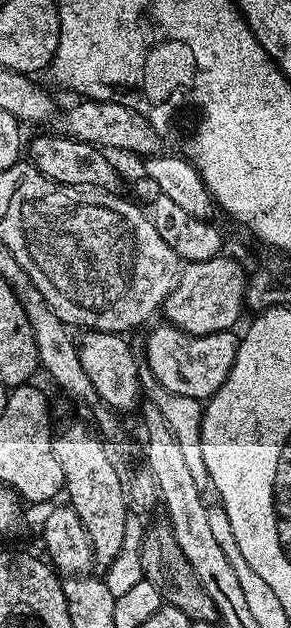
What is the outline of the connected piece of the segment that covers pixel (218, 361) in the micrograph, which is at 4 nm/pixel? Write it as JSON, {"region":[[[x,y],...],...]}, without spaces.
{"region":[[[161,326],[145,336],[144,361],[152,369],[156,381],[160,381],[168,393],[180,393],[180,397],[196,397],[203,401],[210,399],[216,389],[228,381],[228,373],[236,361],[239,336],[233,330],[189,335],[179,327]]]}

